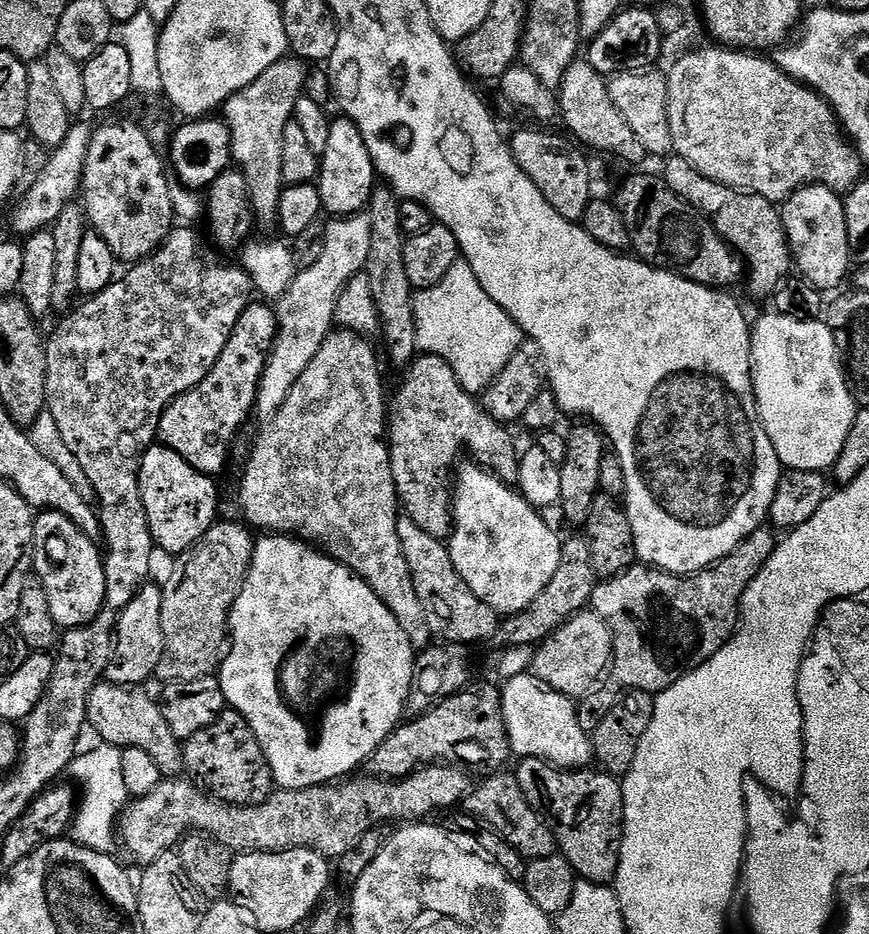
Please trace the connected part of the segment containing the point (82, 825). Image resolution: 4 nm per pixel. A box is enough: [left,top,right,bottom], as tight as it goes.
[66,742,130,853]

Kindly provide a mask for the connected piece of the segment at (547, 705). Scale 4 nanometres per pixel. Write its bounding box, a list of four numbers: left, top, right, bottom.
[501,674,594,770]

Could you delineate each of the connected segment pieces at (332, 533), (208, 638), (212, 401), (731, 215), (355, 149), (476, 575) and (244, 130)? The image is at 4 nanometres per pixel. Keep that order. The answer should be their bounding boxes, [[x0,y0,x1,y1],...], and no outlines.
[[240,330,434,650],[158,524,256,682],[158,302,278,478],[662,154,794,296],[318,119,378,218],[447,464,562,614],[222,58,305,225]]

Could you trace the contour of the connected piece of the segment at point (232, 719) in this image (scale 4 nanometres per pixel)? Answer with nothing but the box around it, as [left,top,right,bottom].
[182,710,274,804]

